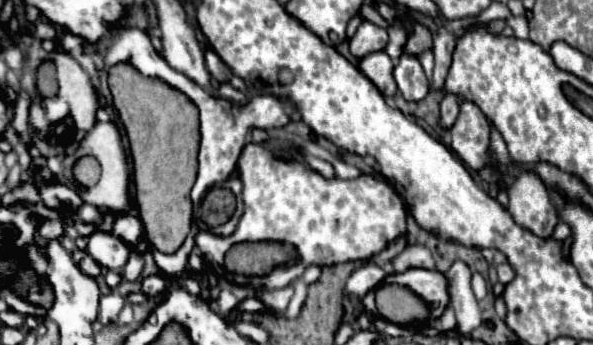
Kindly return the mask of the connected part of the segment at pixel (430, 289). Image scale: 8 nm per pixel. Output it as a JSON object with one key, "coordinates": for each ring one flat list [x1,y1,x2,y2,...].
{"coordinates":[[408,269,404,273,392,273,386,275,384,283,394,283,402,285,410,291,414,291,430,309,428,317,424,321,432,321,442,315,444,307,448,305,448,289,446,289,446,279,438,271,430,269]]}

